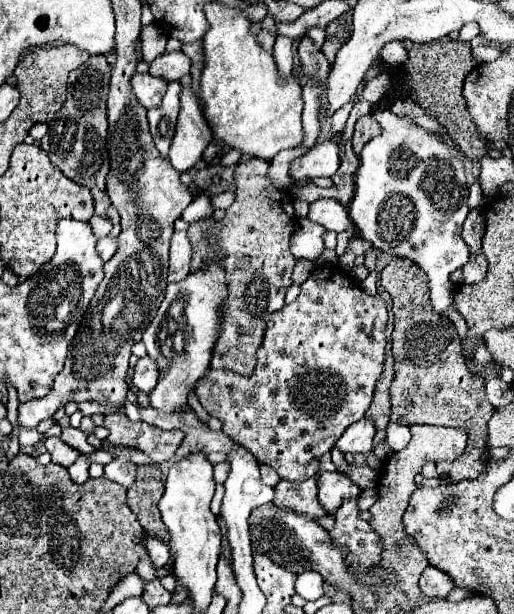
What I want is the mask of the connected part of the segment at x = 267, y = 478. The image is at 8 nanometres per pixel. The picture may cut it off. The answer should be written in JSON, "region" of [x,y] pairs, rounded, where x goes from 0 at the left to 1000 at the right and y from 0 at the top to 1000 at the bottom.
{"region":[[[504,756],[504,765],[508,782],[516,790],[533,793],[545,783],[543,774],[531,762],[527,762],[527,759],[519,759],[519,756]]]}

